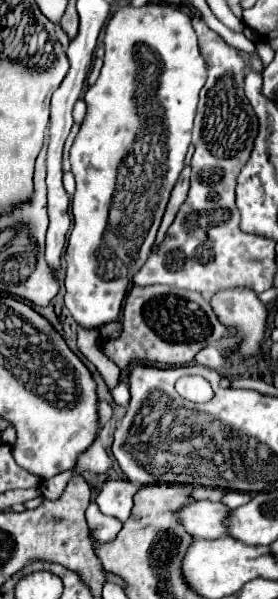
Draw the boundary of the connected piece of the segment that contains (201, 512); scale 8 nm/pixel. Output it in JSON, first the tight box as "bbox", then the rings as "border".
{"bbox":[177,502,229,538],"border":[[[191,502],[183,506],[177,512],[179,522],[183,522],[183,528],[195,536],[195,538],[221,538],[227,536],[227,530],[223,528],[223,520],[229,514],[229,508],[221,502]]]}

